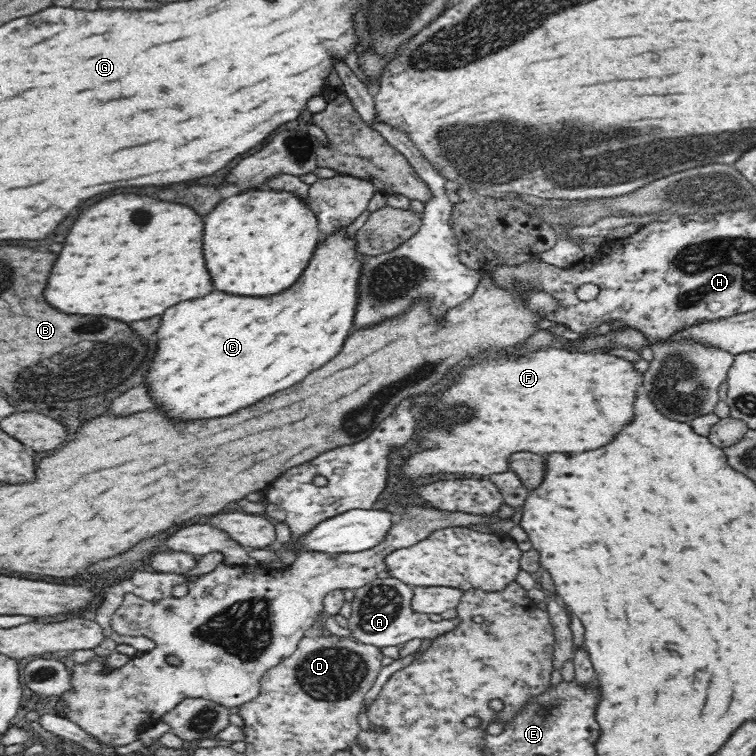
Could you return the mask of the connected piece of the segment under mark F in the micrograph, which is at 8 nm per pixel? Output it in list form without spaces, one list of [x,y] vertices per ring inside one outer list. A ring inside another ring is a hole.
[[[553,346],[538,352],[528,352],[520,358],[502,356],[492,364],[482,364],[466,372],[462,380],[456,380],[444,396],[436,402],[434,408],[448,408],[454,404],[472,406],[476,418],[468,424],[456,426],[450,434],[440,432],[430,426],[434,422],[434,414],[430,416],[428,428],[420,434],[424,448],[444,448],[458,452],[458,472],[468,472],[486,478],[492,473],[508,471],[508,459],[514,452],[536,452],[536,454],[552,454],[552,452],[588,452],[612,442],[612,438],[632,422],[632,404],[636,400],[636,390],[642,386],[642,372],[634,368],[632,362],[624,358],[616,358],[610,353],[568,352],[568,349],[558,349]],[[484,454],[494,458],[486,460]]]

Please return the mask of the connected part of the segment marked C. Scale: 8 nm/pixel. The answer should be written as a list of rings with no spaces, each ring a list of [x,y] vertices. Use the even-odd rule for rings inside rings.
[[[338,227],[333,233],[322,234],[314,254],[308,263],[308,268],[300,274],[300,280],[296,280],[296,286],[290,286],[288,290],[284,290],[282,294],[274,294],[274,296],[264,296],[264,298],[254,298],[254,296],[236,296],[236,294],[224,294],[224,292],[210,292],[208,296],[204,298],[196,298],[196,300],[188,300],[188,302],[180,302],[172,308],[168,308],[164,314],[162,314],[162,324],[156,332],[156,344],[158,344],[158,350],[156,350],[156,356],[150,364],[150,370],[148,370],[148,376],[146,376],[146,382],[148,382],[148,388],[150,388],[150,396],[156,398],[156,402],[164,408],[164,410],[170,410],[168,414],[174,416],[174,418],[186,418],[186,420],[196,420],[196,418],[216,418],[216,416],[228,416],[240,408],[246,408],[246,406],[252,406],[254,402],[262,400],[264,396],[270,396],[274,392],[280,392],[280,390],[286,390],[290,386],[294,386],[296,382],[304,380],[312,370],[324,366],[326,362],[330,362],[336,354],[340,354],[346,338],[348,338],[348,332],[352,330],[352,324],[354,324],[354,316],[356,314],[356,306],[359,304],[358,300],[358,280],[360,280],[360,270],[362,270],[362,264],[364,264],[365,256],[362,253],[356,251],[356,239],[350,236],[346,236],[346,227]]]

